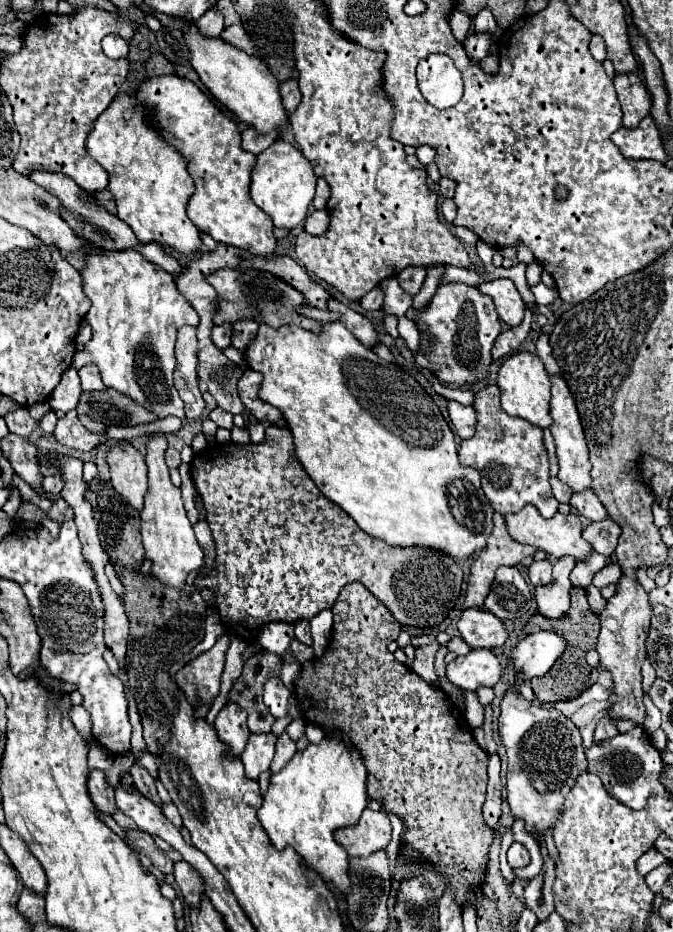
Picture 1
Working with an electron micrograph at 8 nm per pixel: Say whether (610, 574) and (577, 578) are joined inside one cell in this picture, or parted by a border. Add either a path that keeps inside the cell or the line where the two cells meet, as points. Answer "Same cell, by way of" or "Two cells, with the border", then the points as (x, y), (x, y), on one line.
Two cells, with the border (591, 585), (594, 576), (602, 568), (604, 568), (604, 566), (608, 564), (609, 561)

